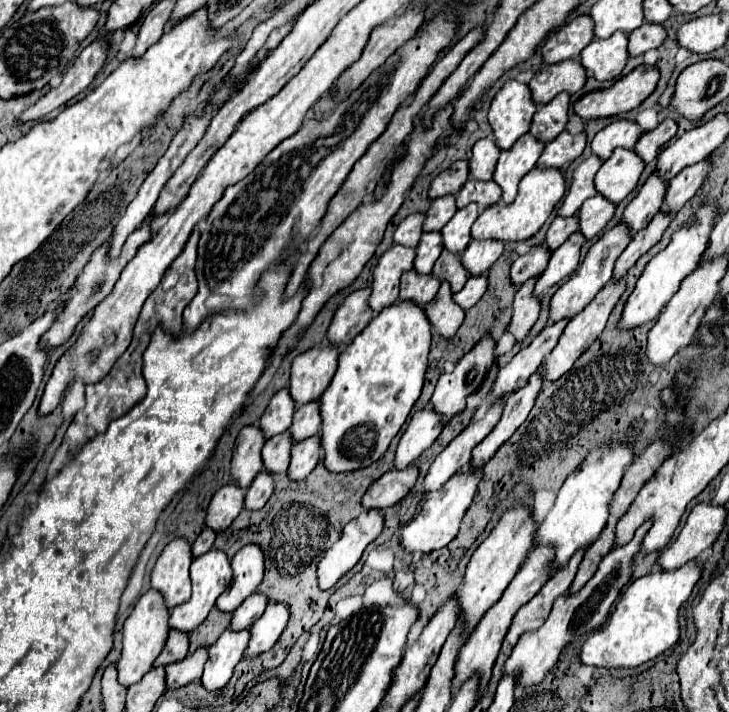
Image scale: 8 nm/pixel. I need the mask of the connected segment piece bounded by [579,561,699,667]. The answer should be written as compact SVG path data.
M691 561L677 571L659 571L659 567L655 567L653 573L633 581L615 603L607 625L601 625L583 643L579 651L581 663L593 667L639 667L673 647L679 639L679 607L689 599L697 579L699 565Z

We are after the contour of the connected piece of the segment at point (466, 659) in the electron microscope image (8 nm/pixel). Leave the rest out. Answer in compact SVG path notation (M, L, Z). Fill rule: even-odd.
M539 545L533 547L533 551L527 555L527 561L521 565L519 573L513 577L513 581L509 583L509 587L505 589L503 597L483 615L483 619L477 623L475 631L471 633L469 641L465 643L463 651L459 651L459 659L455 665L455 681L453 681L453 689L459 689L463 685L463 679L469 679L471 673L479 673L481 675L481 687L479 691L483 691L491 679L491 667L499 655L499 647L503 643L503 635L507 635L507 627L511 627L511 619L515 617L515 613L529 601L535 597L535 593L541 591L541 587L553 577L553 569L549 569L551 561L553 561L553 547L551 545Z

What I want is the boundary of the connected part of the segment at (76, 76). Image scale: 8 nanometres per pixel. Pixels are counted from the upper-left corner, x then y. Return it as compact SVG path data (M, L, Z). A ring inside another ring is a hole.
M101 37L95 39L89 47L85 47L81 51L81 55L75 59L73 67L69 67L67 73L63 75L59 87L49 89L35 105L31 105L29 109L25 109L19 115L17 123L35 121L35 119L51 113L53 109L65 105L69 99L73 99L83 89L87 89L89 83L95 79L97 71L103 67L105 57L107 57L107 49L109 49L109 45Z

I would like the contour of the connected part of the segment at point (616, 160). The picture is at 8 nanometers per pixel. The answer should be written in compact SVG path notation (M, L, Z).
M615 149L595 175L595 189L611 203L623 201L643 173L643 161L631 149Z

